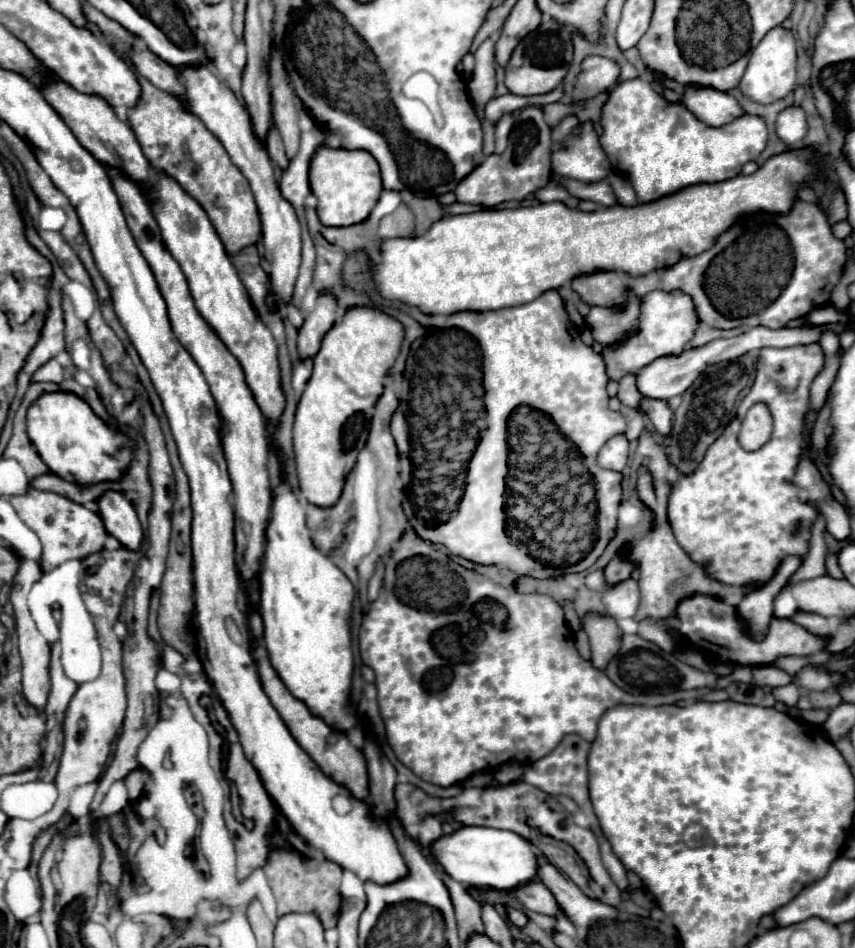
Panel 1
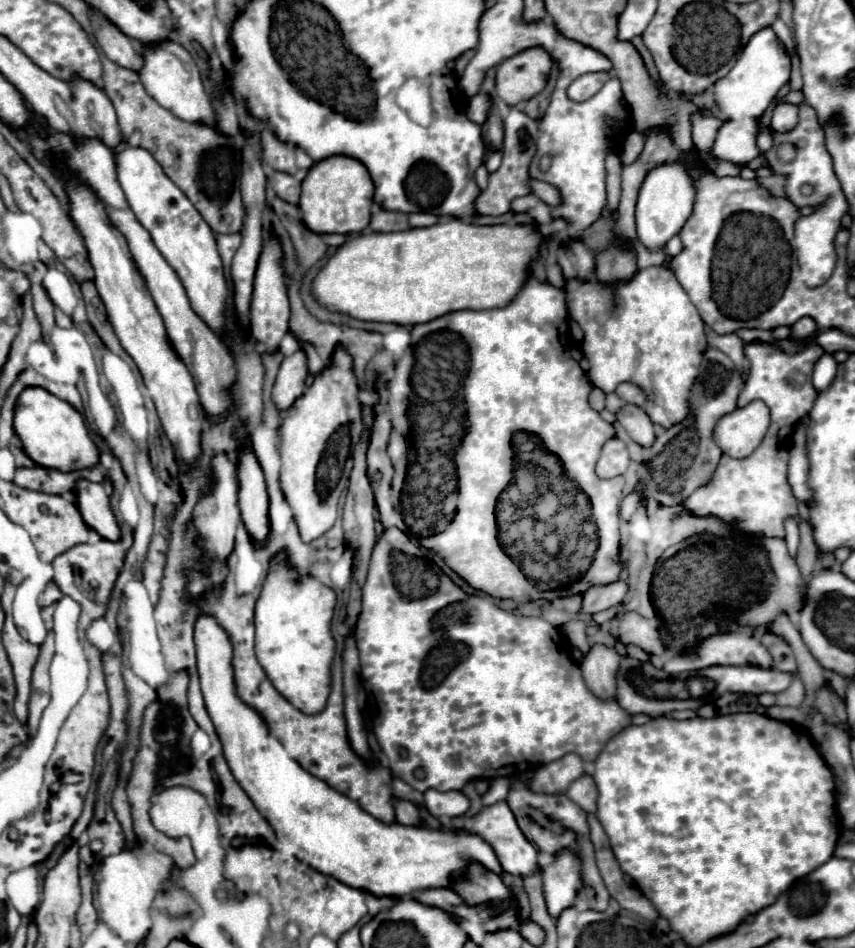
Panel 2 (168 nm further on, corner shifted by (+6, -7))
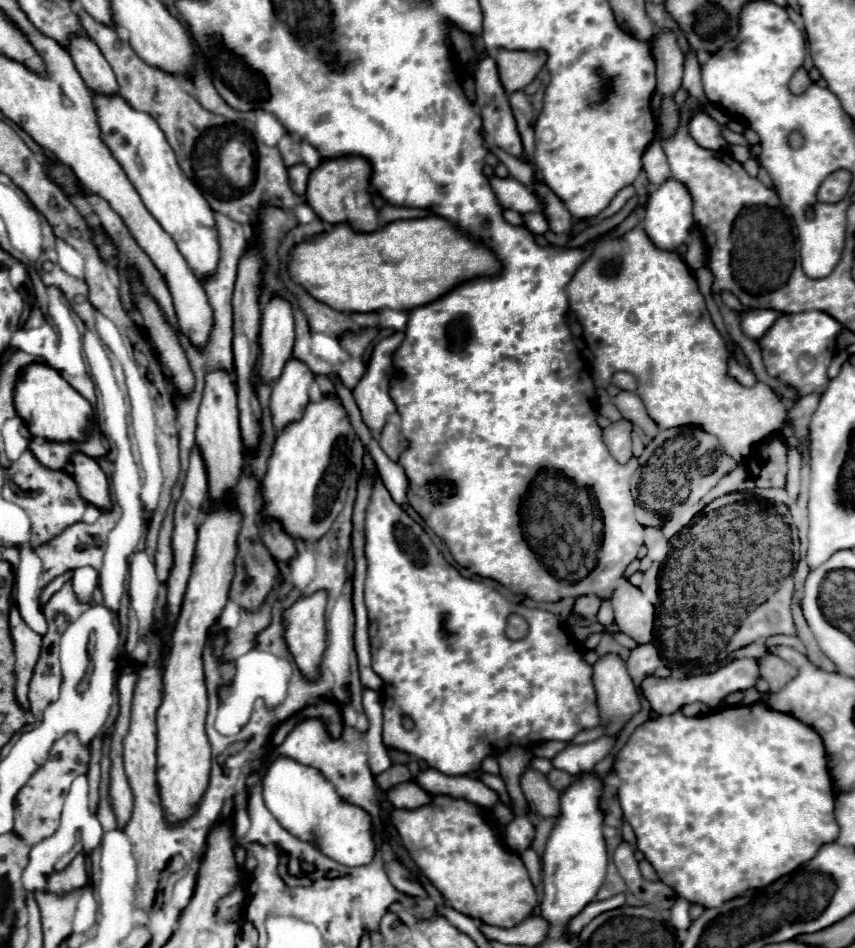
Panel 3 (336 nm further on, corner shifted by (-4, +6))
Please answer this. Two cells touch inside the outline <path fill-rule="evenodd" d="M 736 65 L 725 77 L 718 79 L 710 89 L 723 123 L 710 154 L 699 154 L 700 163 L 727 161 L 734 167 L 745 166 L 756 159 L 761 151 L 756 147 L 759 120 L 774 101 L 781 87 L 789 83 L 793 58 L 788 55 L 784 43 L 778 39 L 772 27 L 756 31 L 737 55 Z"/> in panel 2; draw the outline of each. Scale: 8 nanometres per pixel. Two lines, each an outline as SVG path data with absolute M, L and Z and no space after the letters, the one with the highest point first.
M763 27L756 31L737 55L736 65L725 77L718 79L710 89L722 120L760 120L764 112L774 101L781 87L789 83L793 58L788 55L784 43L778 39L772 27Z
M723 120L710 154L699 154L700 163L727 161L734 167L745 166L756 159L761 151L756 147L759 120Z

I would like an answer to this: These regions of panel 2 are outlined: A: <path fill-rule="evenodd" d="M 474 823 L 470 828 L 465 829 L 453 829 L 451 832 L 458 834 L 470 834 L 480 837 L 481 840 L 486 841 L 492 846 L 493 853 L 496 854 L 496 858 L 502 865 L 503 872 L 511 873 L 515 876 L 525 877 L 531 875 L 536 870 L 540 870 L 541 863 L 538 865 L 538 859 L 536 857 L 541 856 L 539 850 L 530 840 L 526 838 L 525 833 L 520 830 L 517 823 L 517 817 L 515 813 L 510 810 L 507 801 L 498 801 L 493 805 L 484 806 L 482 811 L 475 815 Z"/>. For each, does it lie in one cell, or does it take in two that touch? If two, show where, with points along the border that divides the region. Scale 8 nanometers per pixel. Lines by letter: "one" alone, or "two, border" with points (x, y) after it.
A: one

